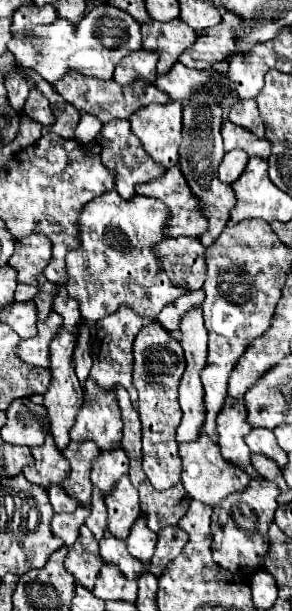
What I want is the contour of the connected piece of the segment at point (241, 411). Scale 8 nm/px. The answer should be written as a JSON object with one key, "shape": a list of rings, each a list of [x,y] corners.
{"shape":[[[227,397],[221,413],[217,415],[219,449],[229,463],[245,469],[251,477],[259,477],[259,473],[249,465],[251,453],[243,441],[245,433],[251,431],[251,425],[245,421],[245,417],[247,417],[245,401],[243,399],[241,401],[229,401],[229,397]]]}

